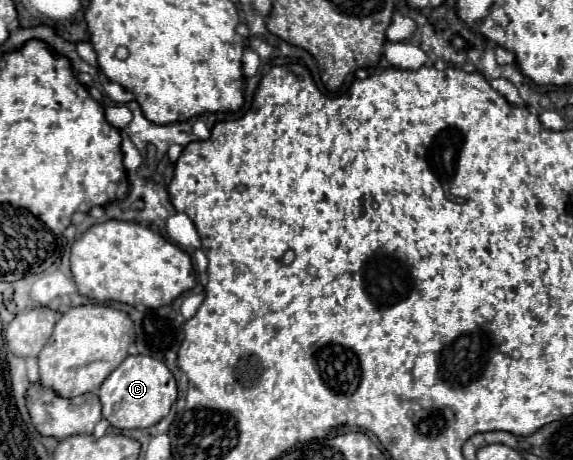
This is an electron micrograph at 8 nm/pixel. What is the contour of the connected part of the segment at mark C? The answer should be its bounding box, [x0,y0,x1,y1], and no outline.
[99,356,177,430]

